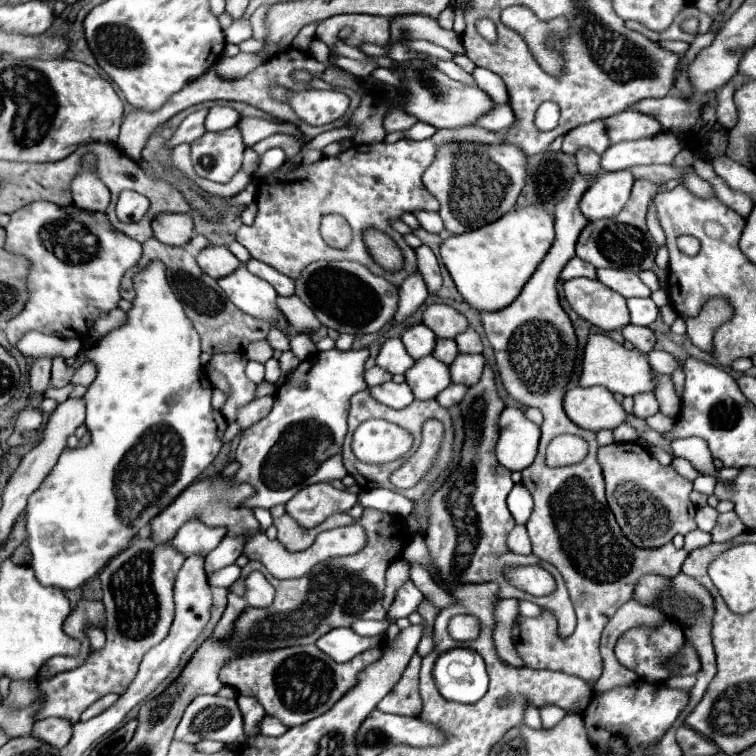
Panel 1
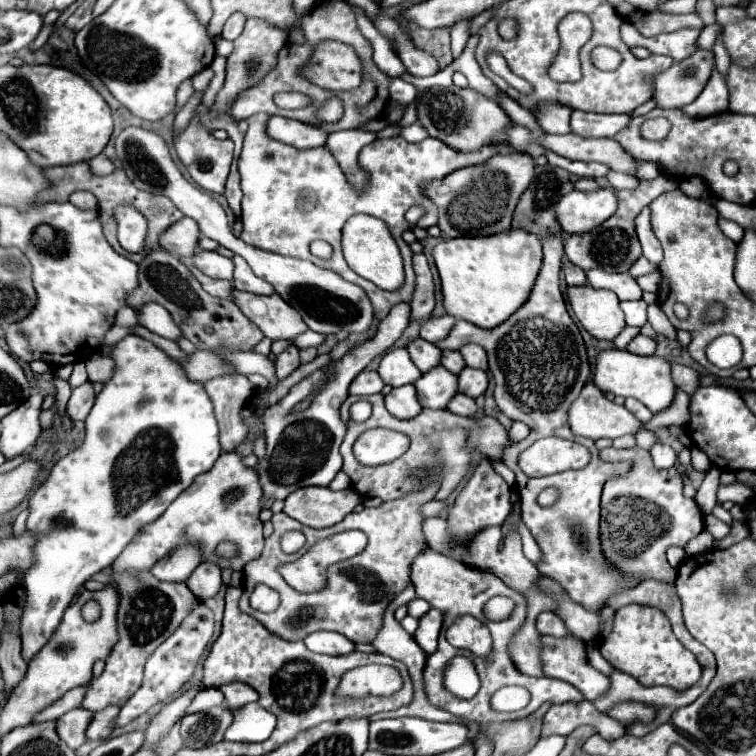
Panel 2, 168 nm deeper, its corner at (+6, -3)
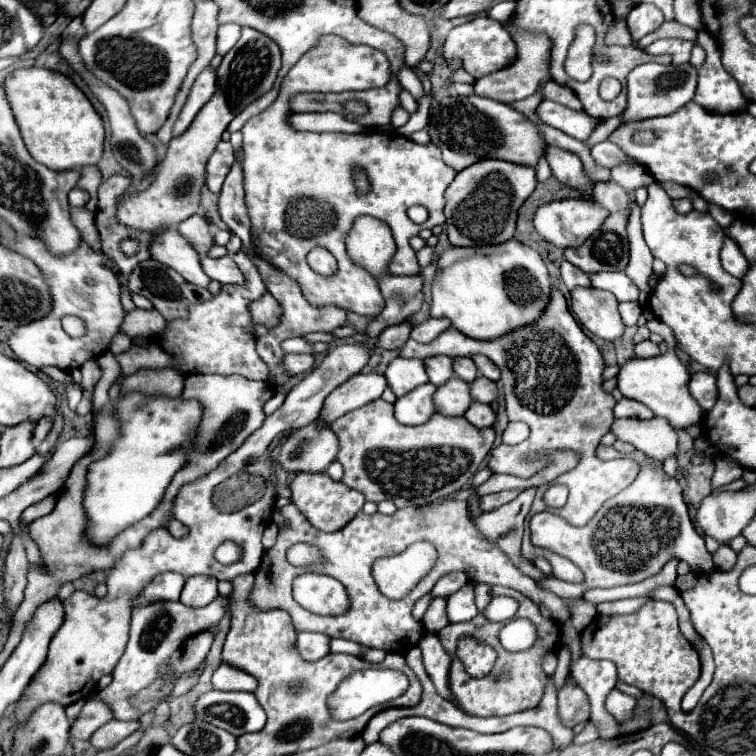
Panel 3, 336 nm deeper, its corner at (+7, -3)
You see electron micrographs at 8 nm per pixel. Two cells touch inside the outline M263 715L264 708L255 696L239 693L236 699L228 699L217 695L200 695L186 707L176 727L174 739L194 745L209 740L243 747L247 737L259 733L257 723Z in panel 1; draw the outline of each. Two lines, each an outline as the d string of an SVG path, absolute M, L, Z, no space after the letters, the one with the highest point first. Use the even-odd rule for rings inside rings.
M239 693L235 700L243 716L243 726L246 736L252 737L257 735L259 733L257 723L265 715L262 704L260 704L255 696L248 696L242 693Z
M200 695L186 707L176 727L175 740L197 744L198 742L219 741L243 747L247 736L243 726L243 716L235 699L222 698L217 695Z

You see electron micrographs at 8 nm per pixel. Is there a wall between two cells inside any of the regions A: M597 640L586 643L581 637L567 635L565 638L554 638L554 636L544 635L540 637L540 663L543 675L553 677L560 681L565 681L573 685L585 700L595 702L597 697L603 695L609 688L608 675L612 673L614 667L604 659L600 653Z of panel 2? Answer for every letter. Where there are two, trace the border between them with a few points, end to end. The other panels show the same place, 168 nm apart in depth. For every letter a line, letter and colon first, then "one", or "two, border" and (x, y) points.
A: two, border (587, 643), (585, 647), (587, 660), (597, 670), (607, 676)

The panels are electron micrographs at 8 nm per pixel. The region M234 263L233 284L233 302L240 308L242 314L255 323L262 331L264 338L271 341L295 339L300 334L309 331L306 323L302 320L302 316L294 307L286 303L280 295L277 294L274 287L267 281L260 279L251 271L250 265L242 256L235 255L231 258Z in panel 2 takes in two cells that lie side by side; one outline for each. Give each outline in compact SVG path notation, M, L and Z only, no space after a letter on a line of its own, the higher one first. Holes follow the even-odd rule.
M235 255L231 258L234 263L233 284L235 290L254 293L256 295L270 296L277 293L267 281L260 279L251 271L250 265L242 256Z
M235 290L233 302L250 322L259 327L264 338L272 342L278 339L293 340L309 331L300 313L277 293L263 296Z

